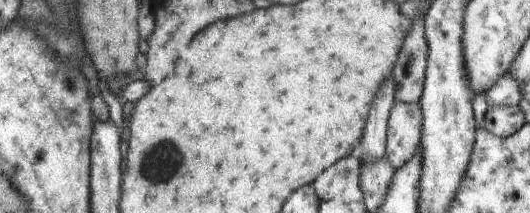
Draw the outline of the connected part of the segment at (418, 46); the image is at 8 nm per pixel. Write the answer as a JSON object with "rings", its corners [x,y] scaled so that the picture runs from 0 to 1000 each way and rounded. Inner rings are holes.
{"rings":[[[800,80],[777,94],[777,155],[770,155],[753,296],[745,305],[745,484],[772,488],[791,474],[798,432],[806,310],[806,197],[800,150]]]}

